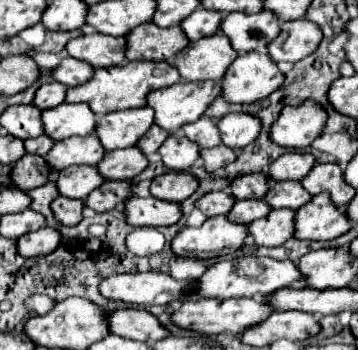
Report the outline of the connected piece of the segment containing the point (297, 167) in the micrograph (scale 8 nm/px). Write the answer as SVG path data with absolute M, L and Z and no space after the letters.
M285 153L281 155L269 169L271 181L285 181L285 179L297 179L301 181L313 167L317 159L311 153Z

